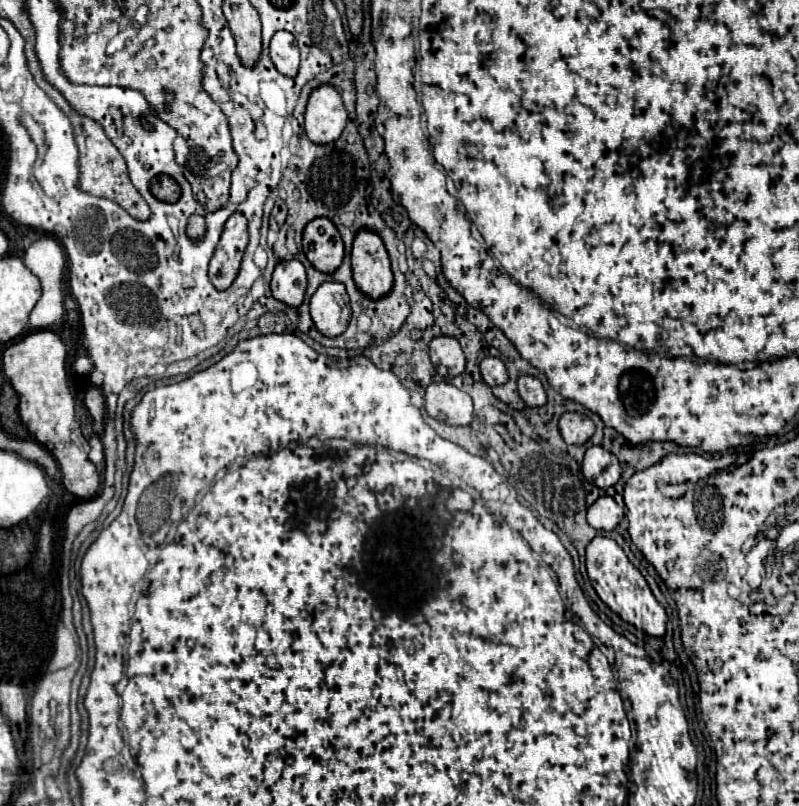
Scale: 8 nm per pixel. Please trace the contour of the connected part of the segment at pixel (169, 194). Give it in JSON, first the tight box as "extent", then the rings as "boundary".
{"extent":[150,176,180,202],"boundary":[[[154,176],[150,182],[150,192],[162,202],[176,202],[180,198],[180,186],[170,176]]]}

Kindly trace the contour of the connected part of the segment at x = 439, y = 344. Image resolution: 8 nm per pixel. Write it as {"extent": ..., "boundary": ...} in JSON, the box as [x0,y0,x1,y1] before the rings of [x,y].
{"extent":[430,336,466,378],"boundary":[[[440,336],[430,342],[430,360],[436,372],[444,378],[454,378],[464,372],[466,358],[456,338]]]}

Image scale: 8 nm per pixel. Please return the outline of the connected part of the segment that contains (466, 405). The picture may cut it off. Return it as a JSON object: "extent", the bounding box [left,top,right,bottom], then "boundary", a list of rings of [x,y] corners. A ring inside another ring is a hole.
{"extent":[426,382,472,426],"boundary":[[[434,382],[426,388],[426,412],[450,426],[472,422],[472,398],[446,382]]]}

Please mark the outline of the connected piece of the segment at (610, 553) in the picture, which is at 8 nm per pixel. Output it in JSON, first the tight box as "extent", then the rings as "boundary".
{"extent":[586,536,666,636],"boundary":[[[596,536],[586,548],[586,568],[588,568],[588,576],[590,576],[590,582],[596,590],[596,594],[612,612],[616,612],[624,622],[634,624],[638,630],[648,632],[650,636],[664,634],[664,630],[666,630],[664,608],[650,592],[644,576],[638,572],[638,568],[634,568],[634,564],[626,558],[624,550],[614,540],[610,540],[606,536]]]}

